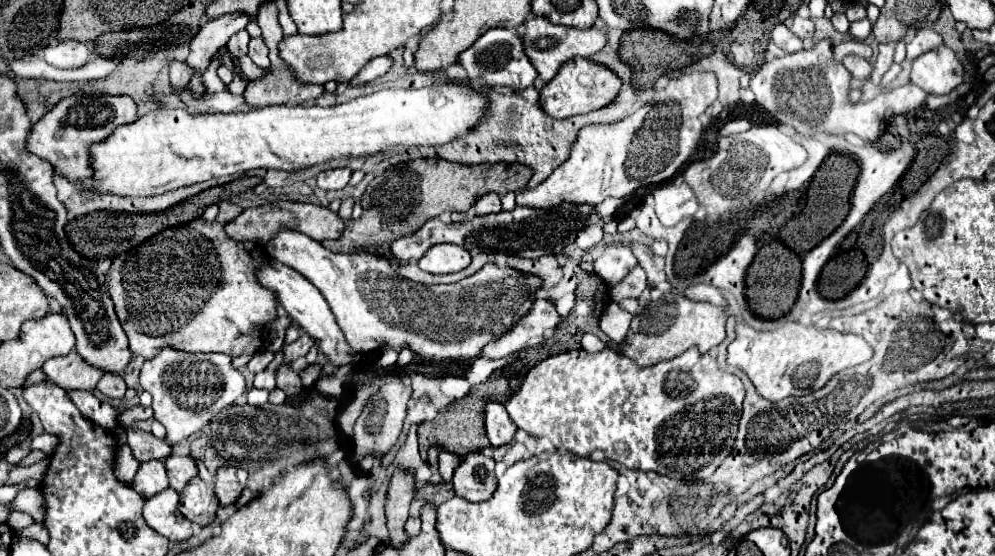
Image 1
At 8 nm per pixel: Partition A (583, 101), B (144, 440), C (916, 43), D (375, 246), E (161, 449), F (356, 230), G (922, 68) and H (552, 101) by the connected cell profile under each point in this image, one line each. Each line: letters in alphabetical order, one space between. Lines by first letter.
A H
B E
C
D F
G

